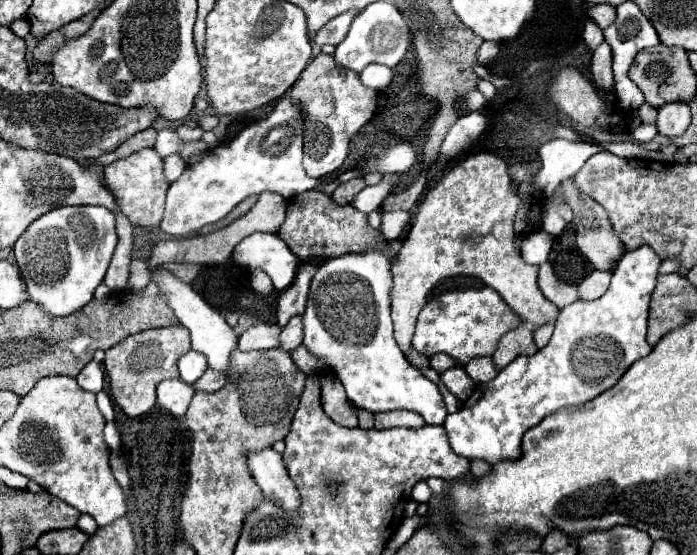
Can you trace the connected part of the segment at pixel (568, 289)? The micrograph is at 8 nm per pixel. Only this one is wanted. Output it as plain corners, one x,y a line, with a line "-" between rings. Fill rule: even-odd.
543,262
539,266
537,284
539,284
541,292
547,296
547,300
551,300
559,308
577,300
577,288
571,286
571,284
561,282
557,276
553,276
553,268
551,268
549,262

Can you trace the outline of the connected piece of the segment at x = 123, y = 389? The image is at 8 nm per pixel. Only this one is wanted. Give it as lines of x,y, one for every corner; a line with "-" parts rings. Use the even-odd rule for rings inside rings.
181,324
167,328
149,328
109,348
105,352
105,370
111,384
111,394
115,402
121,406
121,410
131,418
147,414
155,406
157,384
167,378
179,378
177,360
189,350
189,332

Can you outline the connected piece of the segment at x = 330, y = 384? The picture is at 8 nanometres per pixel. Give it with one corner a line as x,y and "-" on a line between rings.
325,374
321,378
321,401
331,420
347,428
357,426
357,408
345,398
345,388
333,374

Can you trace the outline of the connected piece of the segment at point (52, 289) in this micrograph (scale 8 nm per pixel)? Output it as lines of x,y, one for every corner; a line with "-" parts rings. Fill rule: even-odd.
61,206
35,220
15,244
29,298
51,316
69,316
91,302
117,246
115,216
103,206

